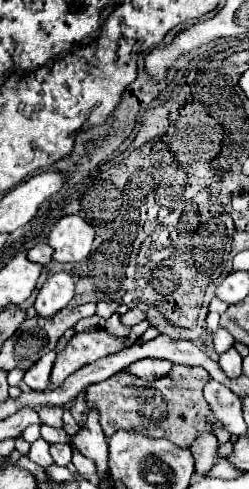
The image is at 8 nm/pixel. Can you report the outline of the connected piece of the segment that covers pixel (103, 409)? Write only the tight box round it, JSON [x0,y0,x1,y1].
[87,365,225,449]

